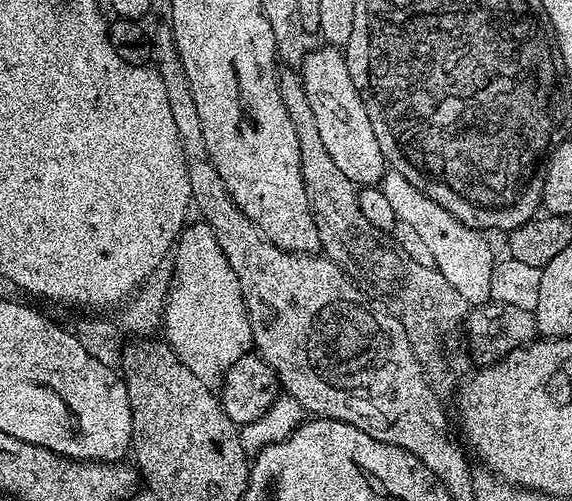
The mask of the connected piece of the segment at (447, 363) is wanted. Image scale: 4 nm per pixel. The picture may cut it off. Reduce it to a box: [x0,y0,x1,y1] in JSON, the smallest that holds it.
[278,81,472,392]

